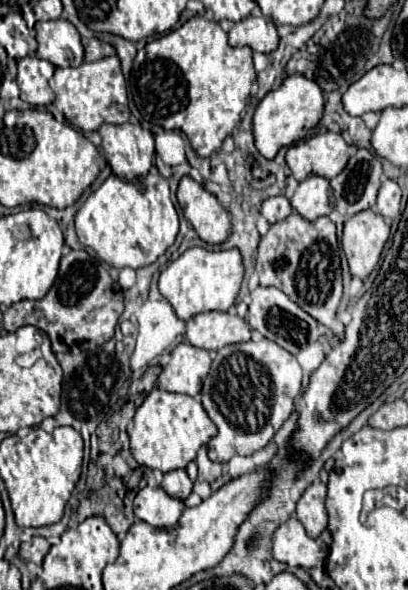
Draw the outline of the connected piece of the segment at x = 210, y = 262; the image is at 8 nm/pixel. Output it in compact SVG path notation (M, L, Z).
M190 248L160 272L158 288L160 294L172 304L176 316L186 322L200 312L210 312L210 310L226 312L238 296L242 276L244 276L242 256L236 248L234 250Z

